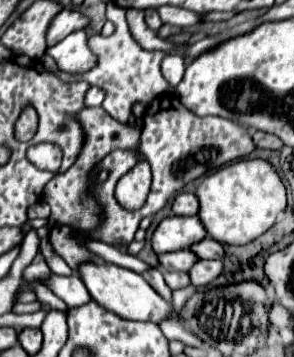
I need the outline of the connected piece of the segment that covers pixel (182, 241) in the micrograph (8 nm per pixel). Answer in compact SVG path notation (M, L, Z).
M198 215L171 216L160 221L152 235L152 249L156 255L170 253L178 249L188 249L192 243L198 243L206 237L204 225Z

